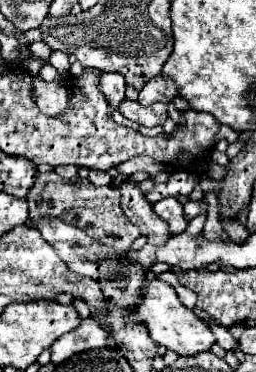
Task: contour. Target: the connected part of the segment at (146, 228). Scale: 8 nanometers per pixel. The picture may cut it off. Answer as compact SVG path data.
M130 179L124 181L120 185L120 193L122 193L122 211L130 219L130 223L138 225L140 233L148 239L150 245L164 245L172 237L170 227L152 211L152 205L138 189L138 183Z

